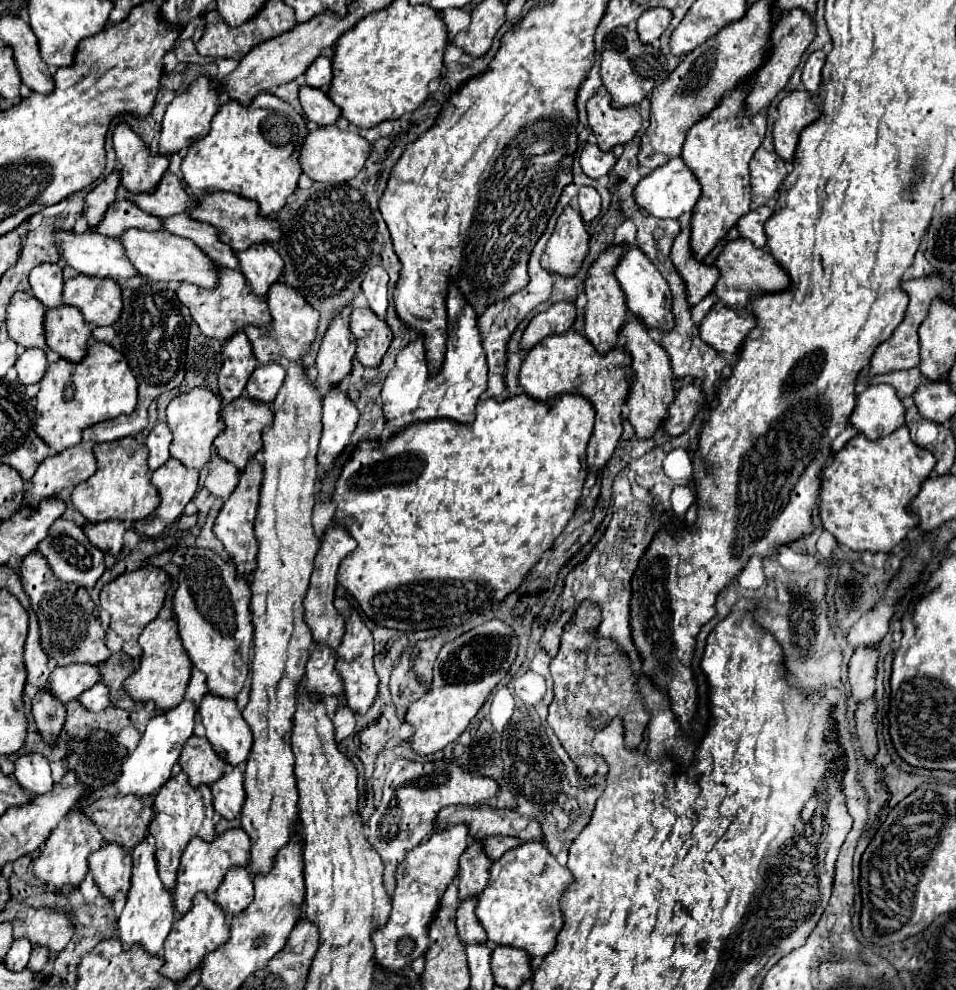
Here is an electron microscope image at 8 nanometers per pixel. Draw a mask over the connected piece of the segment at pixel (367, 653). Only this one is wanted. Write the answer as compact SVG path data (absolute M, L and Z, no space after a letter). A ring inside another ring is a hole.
M357 610L345 618L345 634L341 638L341 644L337 648L337 668L341 678L345 680L345 694L347 694L347 706L355 712L367 712L371 702L375 700L377 694L377 674L373 670L373 636L371 630L363 624L361 616Z

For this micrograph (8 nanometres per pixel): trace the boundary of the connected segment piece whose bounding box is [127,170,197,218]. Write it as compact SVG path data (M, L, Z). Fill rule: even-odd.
M169 170L163 176L163 182L159 184L159 190L155 190L153 196L139 194L139 198L131 198L131 194L127 194L127 200L135 202L139 208L143 208L149 214L155 214L159 218L181 214L181 212L187 212L189 208L197 206L197 198L189 196L185 192L181 180Z

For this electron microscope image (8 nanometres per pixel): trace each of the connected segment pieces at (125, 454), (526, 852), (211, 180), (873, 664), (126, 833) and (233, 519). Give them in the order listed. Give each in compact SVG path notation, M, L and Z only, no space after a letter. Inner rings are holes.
M121 438L119 442L95 446L97 472L75 486L71 502L89 522L121 520L125 524L135 524L147 518L159 506L159 492L151 484L151 474L147 466L147 446L137 444L135 438Z
M525 842L525 844L509 850L509 854L503 854L503 858L493 864L489 886L483 890L483 894L479 896L479 904L477 904L477 918L487 932L487 940L491 940L495 944L523 948L531 956L545 958L555 948L557 934L563 928L561 896L571 882L573 882L573 874L569 872L569 868L561 866L557 862L557 858L541 842Z
M259 94L249 106L229 100L213 116L207 138L195 142L187 152L181 166L183 180L195 196L233 192L259 202L261 216L273 216L297 188L301 176L299 146L307 134L305 116L275 94Z
M859 646L849 662L849 684L851 698L859 704L863 698L875 694L875 676L877 676L879 650L877 646Z
M127 794L127 796L109 796L109 798L103 798L103 800L93 800L85 806L87 810L87 816L93 818L93 822L99 826L105 842L115 842L127 850L131 850L135 844L143 842L149 834L149 824L153 822L155 818L155 812L153 812L153 796L133 796L133 794Z
M253 458L249 462L249 466L239 474L239 484L235 488L235 492L229 496L229 500L225 502L223 510L217 516L217 522L213 526L215 536L223 542L235 570L239 578L247 578L253 570L255 570L255 554L257 554L257 540L253 534L253 524L255 524L255 514L257 514L257 506L259 506L259 492L261 492L261 480L263 480L263 468L257 464L257 460Z

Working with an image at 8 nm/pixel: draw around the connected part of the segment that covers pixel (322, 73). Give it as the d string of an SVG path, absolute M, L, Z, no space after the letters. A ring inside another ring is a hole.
M319 56L305 72L305 84L311 88L329 88L331 78L331 60L325 56Z

